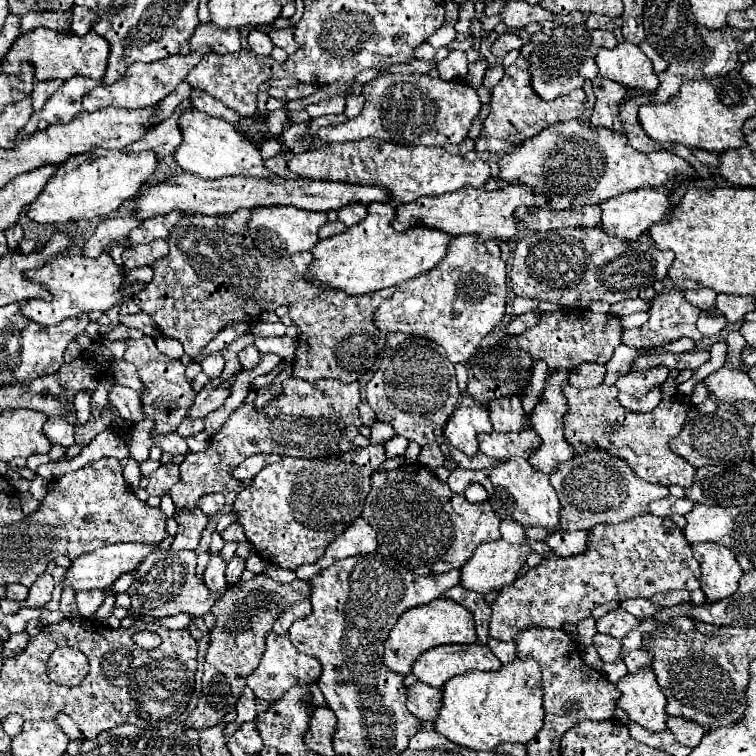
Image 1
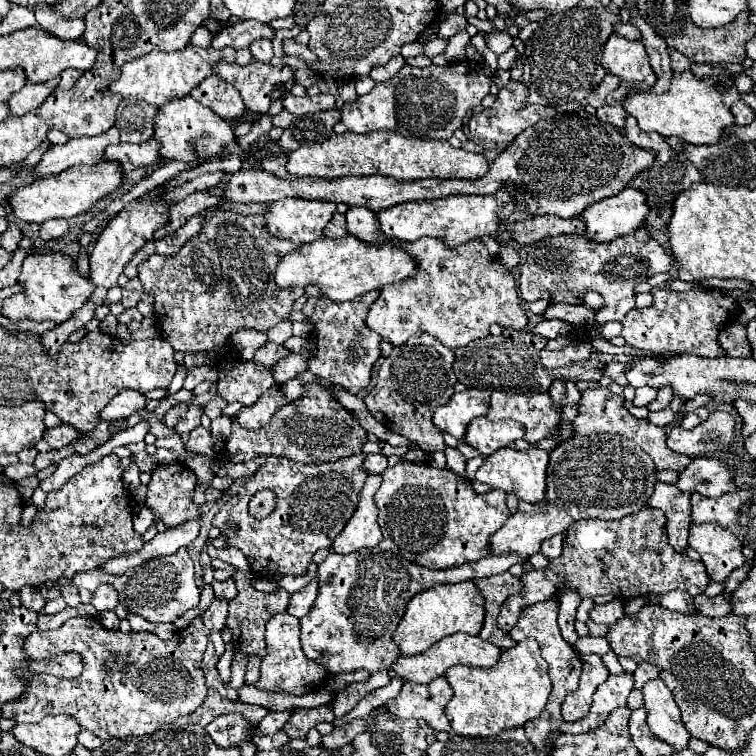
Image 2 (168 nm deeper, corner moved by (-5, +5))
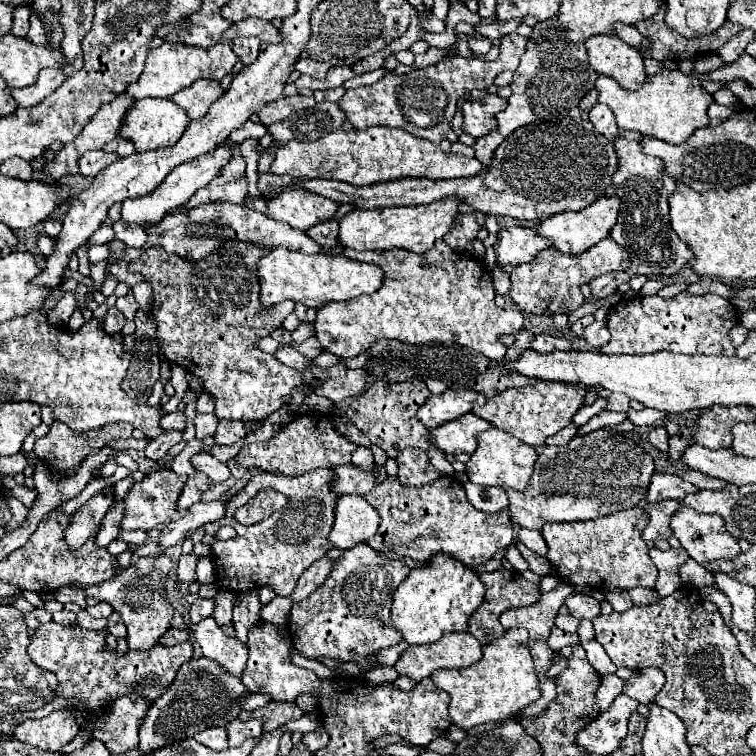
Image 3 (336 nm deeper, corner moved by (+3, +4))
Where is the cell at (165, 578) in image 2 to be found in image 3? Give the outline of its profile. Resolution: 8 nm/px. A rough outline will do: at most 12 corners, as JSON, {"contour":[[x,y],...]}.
{"contour":[[133,557],[85,589],[121,613],[127,647],[151,649],[169,629],[163,597],[173,561]]}

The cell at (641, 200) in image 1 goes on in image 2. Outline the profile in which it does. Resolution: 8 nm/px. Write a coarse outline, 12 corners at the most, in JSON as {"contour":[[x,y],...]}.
{"contour":[[625,188],[581,218],[595,242],[645,226],[645,192]]}

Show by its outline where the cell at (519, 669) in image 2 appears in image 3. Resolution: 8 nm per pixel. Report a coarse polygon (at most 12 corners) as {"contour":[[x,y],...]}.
{"contour":[[507,629],[465,669],[439,669],[461,729],[541,697],[525,629]]}

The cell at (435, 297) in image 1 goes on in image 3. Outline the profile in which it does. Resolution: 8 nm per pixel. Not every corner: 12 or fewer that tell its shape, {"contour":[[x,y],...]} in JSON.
{"contour":[[445,241],[421,255],[353,251],[371,295],[317,311],[323,351],[357,357],[387,337],[453,341],[503,359],[521,311]]}

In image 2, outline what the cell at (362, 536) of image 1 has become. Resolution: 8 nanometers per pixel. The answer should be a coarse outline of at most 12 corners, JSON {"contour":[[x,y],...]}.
{"contour":[[381,476],[365,480],[359,506],[333,544],[337,554],[381,542],[377,492]]}

